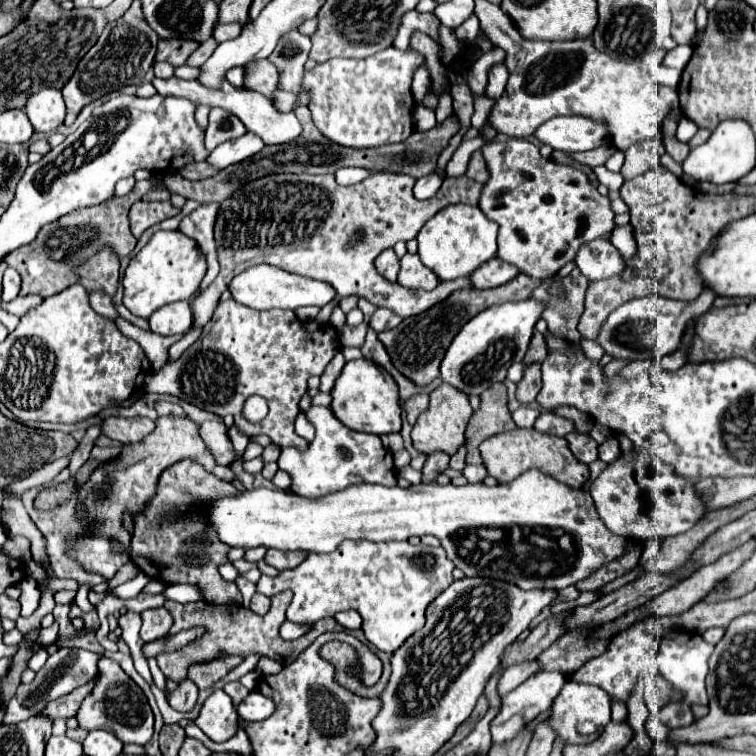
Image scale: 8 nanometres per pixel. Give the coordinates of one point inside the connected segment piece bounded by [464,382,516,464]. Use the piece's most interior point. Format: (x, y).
(493, 416)

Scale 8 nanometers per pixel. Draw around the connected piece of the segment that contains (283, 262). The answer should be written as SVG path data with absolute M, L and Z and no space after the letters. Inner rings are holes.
M384 172L372 174L352 186L340 186L332 174L268 174L244 184L218 208L214 238L220 274L208 290L190 302L196 326L202 328L212 318L218 298L232 278L254 264L270 264L292 274L328 282L336 290L336 296L356 294L374 306L396 312L400 318L416 316L442 302L446 298L446 282L440 282L430 292L410 290L382 278L376 272L374 259L398 240L408 242L416 238L420 228L444 206L458 202L476 206L482 184L468 176L446 178L430 200L416 200L412 188L412 176Z

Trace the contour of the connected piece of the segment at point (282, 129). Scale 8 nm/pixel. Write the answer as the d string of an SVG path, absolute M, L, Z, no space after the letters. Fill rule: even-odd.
M176 76L168 78L168 80L162 80L162 78L154 78L152 80L152 86L156 88L158 94L162 96L182 96L182 98L188 98L192 102L200 102L200 104L208 104L208 106L218 106L218 108L224 108L228 110L230 114L238 116L244 126L258 134L264 144L284 144L284 142L292 142L296 136L302 134L302 124L298 122L294 114L294 108L288 112L288 114L282 114L274 108L274 104L270 102L270 98L266 98L264 94L256 92L256 90L248 90L248 88L234 88L230 82L224 82L222 88L218 90L210 90L210 88L204 88L202 84L198 84L196 80L180 80Z

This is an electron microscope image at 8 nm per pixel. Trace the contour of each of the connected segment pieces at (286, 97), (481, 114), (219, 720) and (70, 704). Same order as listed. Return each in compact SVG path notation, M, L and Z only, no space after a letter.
M278 88L278 92L274 92L272 98L274 98L274 100L278 98L278 108L280 108L282 112L288 112L288 110L292 108L292 94L288 94L286 90L280 90L280 88Z
M482 96L482 98L476 98L474 100L474 106L476 106L476 110L474 110L474 114L472 114L472 126L476 128L476 130L480 130L482 128L482 124L486 122L486 118L488 118L488 114L490 114L490 108L492 108L492 100L490 98L486 98L486 96Z
M214 690L202 704L200 714L194 718L194 724L212 740L226 742L236 734L238 716L232 700L224 690Z
M96 680L88 682L86 686L80 686L80 688L72 690L70 694L60 696L58 700L48 702L48 706L46 706L40 714L44 714L46 718L52 718L52 720L56 720L56 718L70 718L70 716L74 716L74 714L76 714L76 710L78 710L78 706L80 706L80 702L82 702L82 700L86 698L86 694L92 690L94 682L96 682Z

